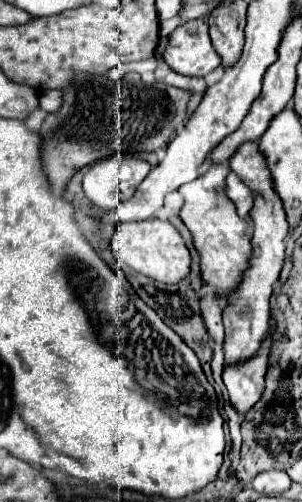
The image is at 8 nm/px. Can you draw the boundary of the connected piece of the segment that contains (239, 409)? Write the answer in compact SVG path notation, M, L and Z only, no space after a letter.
M270 333L264 347L260 347L260 355L256 355L256 359L240 363L240 367L224 367L222 379L228 389L228 399L236 409L236 413L240 415L246 415L262 397L264 375L268 365L268 347L270 347Z

